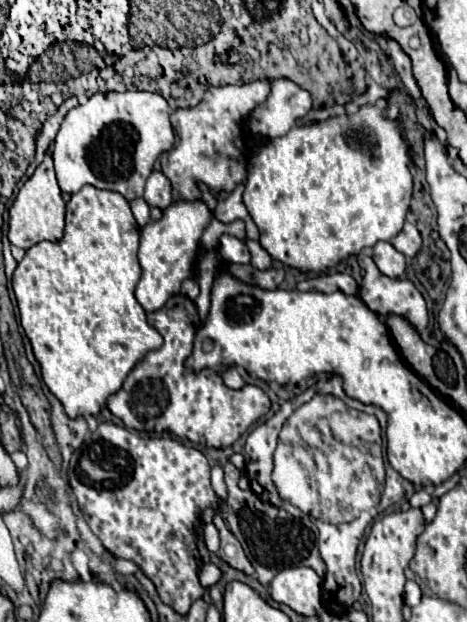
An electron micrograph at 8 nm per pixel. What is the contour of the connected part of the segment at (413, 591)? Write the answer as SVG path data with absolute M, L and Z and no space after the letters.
M414 580L406 582L406 594L404 594L404 604L406 606L416 606L420 602L420 586Z

